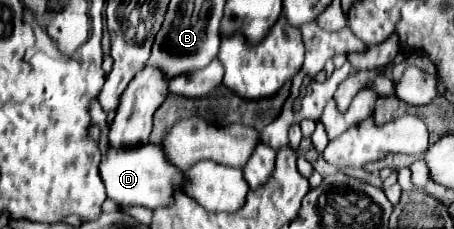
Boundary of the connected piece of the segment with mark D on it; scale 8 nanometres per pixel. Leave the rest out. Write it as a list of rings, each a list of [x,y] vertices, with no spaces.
[[[152,143],[120,151],[108,149],[106,157],[100,163],[100,177],[106,185],[106,195],[124,207],[128,205],[142,205],[148,209],[170,207],[176,191],[184,191],[186,185],[184,171],[172,165],[162,145]]]

